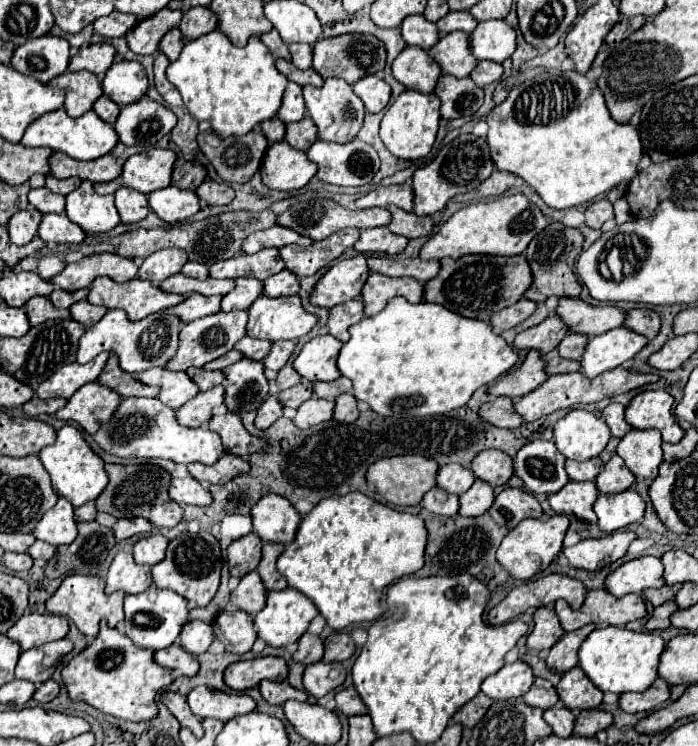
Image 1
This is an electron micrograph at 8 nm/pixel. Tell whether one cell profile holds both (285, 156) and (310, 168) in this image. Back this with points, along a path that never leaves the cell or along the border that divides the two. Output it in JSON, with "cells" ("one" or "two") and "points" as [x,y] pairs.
{"cells":"one","points":[[299,159]]}

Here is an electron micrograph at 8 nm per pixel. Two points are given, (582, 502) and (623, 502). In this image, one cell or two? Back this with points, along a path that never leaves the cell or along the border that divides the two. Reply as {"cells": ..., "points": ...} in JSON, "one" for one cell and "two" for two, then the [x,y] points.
{"cells":"two","points":[[596,525],[597,515],[596,512],[593,510],[593,506],[596,502],[596,499],[598,498],[599,493]]}

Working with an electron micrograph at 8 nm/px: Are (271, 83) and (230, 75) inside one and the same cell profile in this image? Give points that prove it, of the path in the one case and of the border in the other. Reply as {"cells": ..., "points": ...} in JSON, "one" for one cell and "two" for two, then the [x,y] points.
{"cells":"one","points":[[242,79]]}

